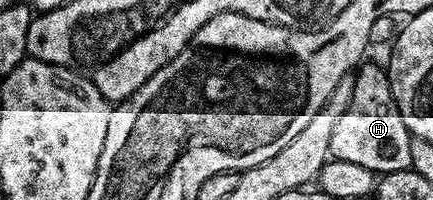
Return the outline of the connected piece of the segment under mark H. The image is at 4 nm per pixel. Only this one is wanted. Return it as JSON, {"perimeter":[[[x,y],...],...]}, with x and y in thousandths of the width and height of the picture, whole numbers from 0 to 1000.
{"perimeter":[[[836,320],[815,385],[811,515],[764,675],[760,775],[767,800],[829,815],[857,860],[887,875],[903,855],[931,855],[949,830],[949,715],[956,690],[931,615],[931,575],[908,490],[898,430],[898,370],[871,325]]]}

